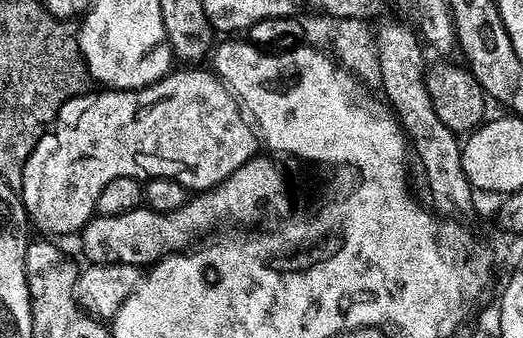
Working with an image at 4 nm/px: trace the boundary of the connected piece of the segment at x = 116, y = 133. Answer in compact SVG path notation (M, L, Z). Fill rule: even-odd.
M178 67L173 71L161 77L156 83L152 83L143 89L107 89L103 88L102 93L93 93L87 91L81 93L79 97L70 97L64 105L60 107L59 115L55 119L52 131L46 132L40 138L38 145L32 151L30 158L27 159L26 166L23 167L23 179L20 186L20 196L22 205L26 208L26 216L30 218L35 230L43 229L43 234L54 235L50 233L74 233L77 234L88 224L90 218L96 213L96 199L100 199L100 191L104 191L104 186L112 183L112 179L121 177L137 177L139 179L151 179L156 177L169 177L180 183L187 191L205 191L214 188L232 171L236 171L244 163L253 159L260 149L260 138L256 132L255 126L244 116L239 102L236 100L233 92L226 84L218 78L217 73L209 68L198 69L202 67Z

